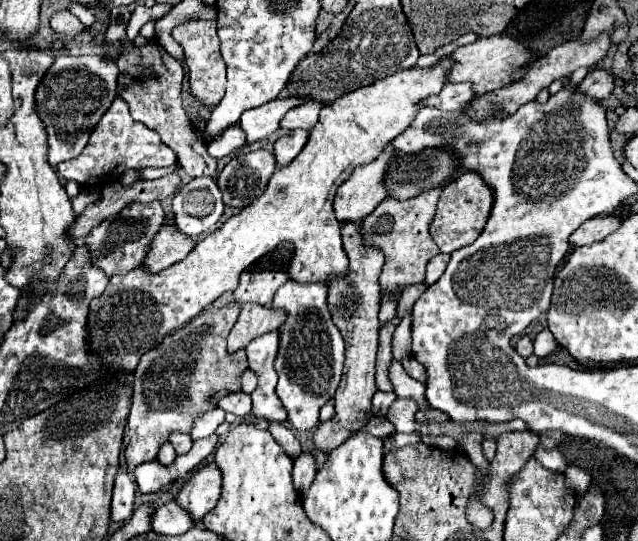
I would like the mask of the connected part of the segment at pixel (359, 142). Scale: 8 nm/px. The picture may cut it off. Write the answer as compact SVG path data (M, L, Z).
M441 60L421 70L401 70L399 74L387 76L371 86L363 86L351 94L343 94L335 102L329 102L321 110L319 122L309 132L309 140L305 148L289 166L275 170L263 196L259 196L255 202L243 208L237 216L231 216L219 230L205 236L199 244L195 244L195 248L189 252L185 260L161 270L159 274L151 274L151 272L147 274L141 268L135 268L125 276L111 276L103 296L95 298L89 306L91 308L89 310L91 348L101 356L103 362L111 366L135 370L135 366L139 364L141 356L147 350L153 350L155 346L159 346L159 342L169 332L185 326L189 320L193 320L197 314L209 308L221 294L235 290L235 286L239 286L239 274L247 266L251 266L253 260L259 260L263 254L267 254L269 246L279 244L283 240L289 240L294 244L294 256L288 265L287 273L295 282L329 284L329 278L333 276L345 278L349 274L349 260L341 246L341 232L339 232L341 226L337 224L333 214L335 192L357 166L373 162L383 152L383 148L387 148L391 140L411 124L411 120L421 108L419 100L431 94L439 94L439 90L445 86L449 66L451 62Z

